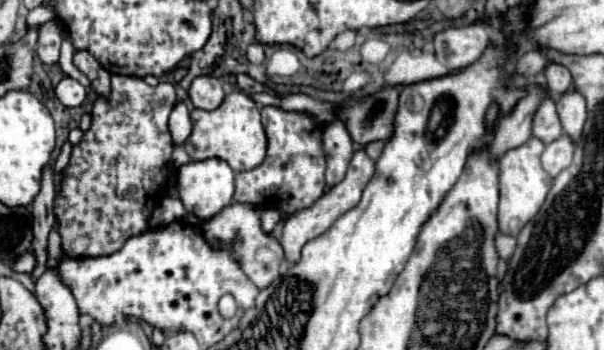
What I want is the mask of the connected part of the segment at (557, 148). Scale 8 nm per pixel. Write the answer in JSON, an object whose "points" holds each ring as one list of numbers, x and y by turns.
{"points":[[563,133,557,141,545,145,545,151,543,151,543,157,541,157,543,169,551,177,559,175,563,169,567,169,571,165,573,149,575,149,575,143,571,141,571,137,567,133]]}

